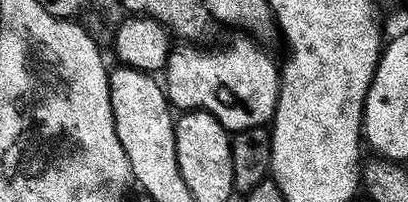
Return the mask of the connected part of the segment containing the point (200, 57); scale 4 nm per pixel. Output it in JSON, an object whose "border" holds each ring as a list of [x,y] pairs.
{"border":[[[244,38],[248,39],[236,39],[221,51],[199,51],[196,45],[177,46],[162,72],[169,104],[176,109],[184,107],[185,112],[209,111],[232,133],[253,126],[251,103],[256,99],[256,75],[275,76],[278,67],[255,38]]]}

